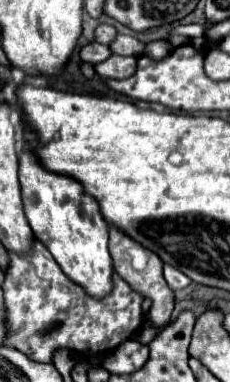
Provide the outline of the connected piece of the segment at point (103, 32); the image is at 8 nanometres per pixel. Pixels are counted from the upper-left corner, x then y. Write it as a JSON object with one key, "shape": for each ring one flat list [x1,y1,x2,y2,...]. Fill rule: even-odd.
{"shape":[[101,23,95,29,95,41,103,43,103,45,111,45,111,41,117,37,117,29,109,23]]}

